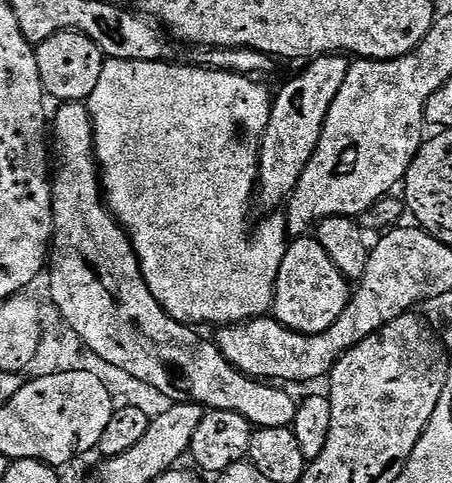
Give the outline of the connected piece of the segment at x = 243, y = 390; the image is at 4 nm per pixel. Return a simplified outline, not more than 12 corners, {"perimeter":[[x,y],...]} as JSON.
{"perimeter":[[52,116],[50,300],[104,362],[174,404],[288,428],[156,302],[106,206],[94,119]]}

